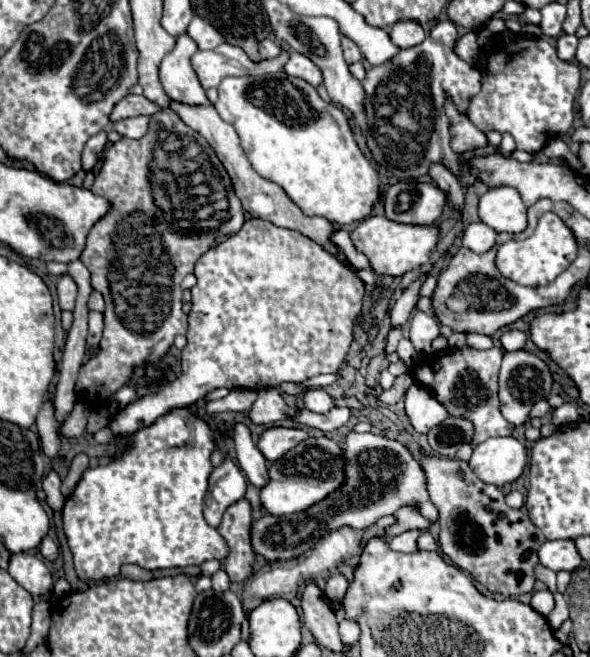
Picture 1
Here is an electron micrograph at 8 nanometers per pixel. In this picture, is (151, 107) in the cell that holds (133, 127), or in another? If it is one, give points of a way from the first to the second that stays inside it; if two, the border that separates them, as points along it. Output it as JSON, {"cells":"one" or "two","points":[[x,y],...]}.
{"cells":"two","points":[[112,124],[120,120],[125,120],[131,117],[141,115],[146,115],[150,117]]}

